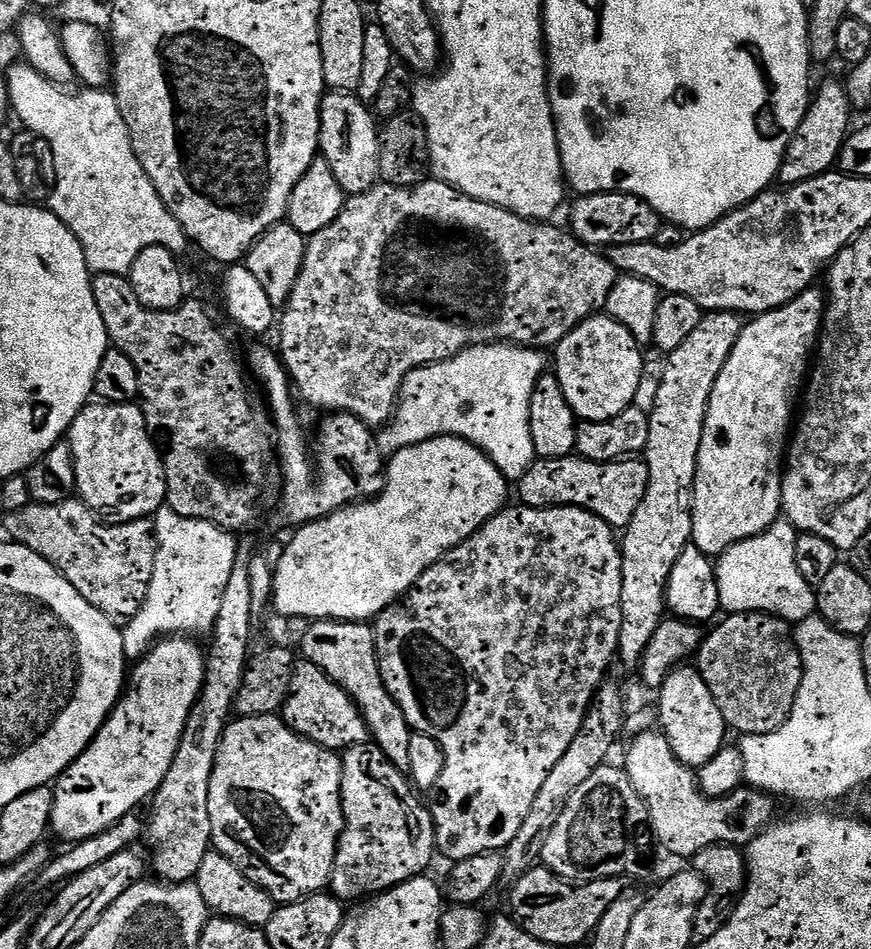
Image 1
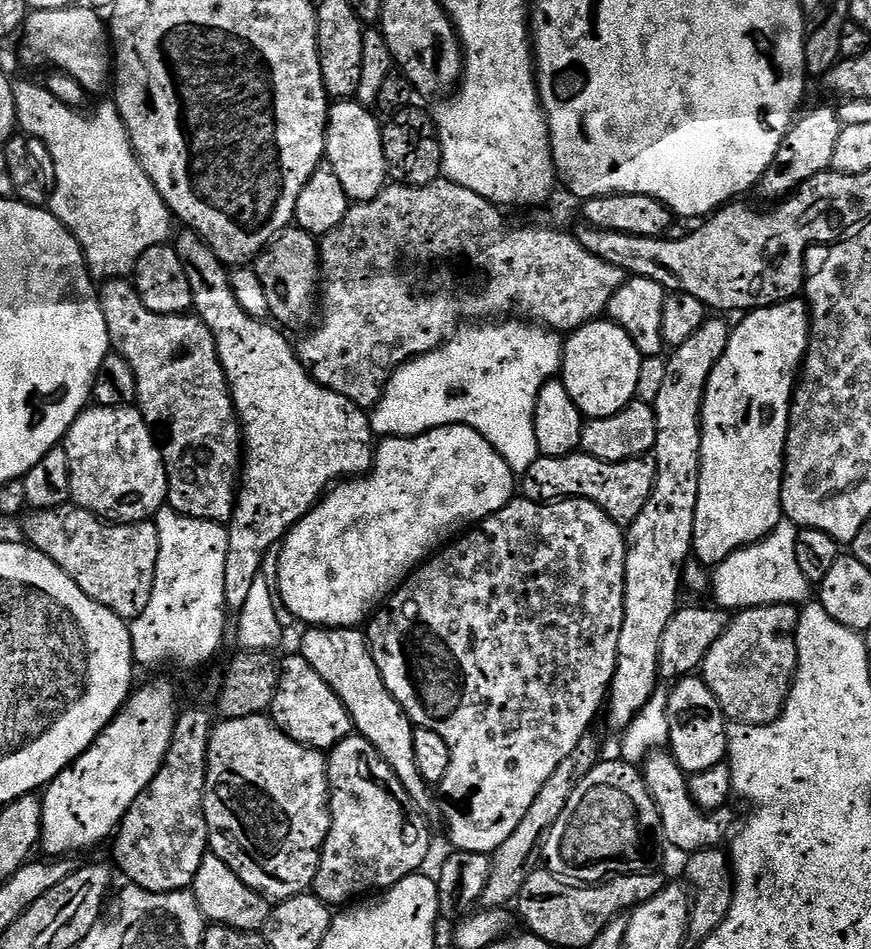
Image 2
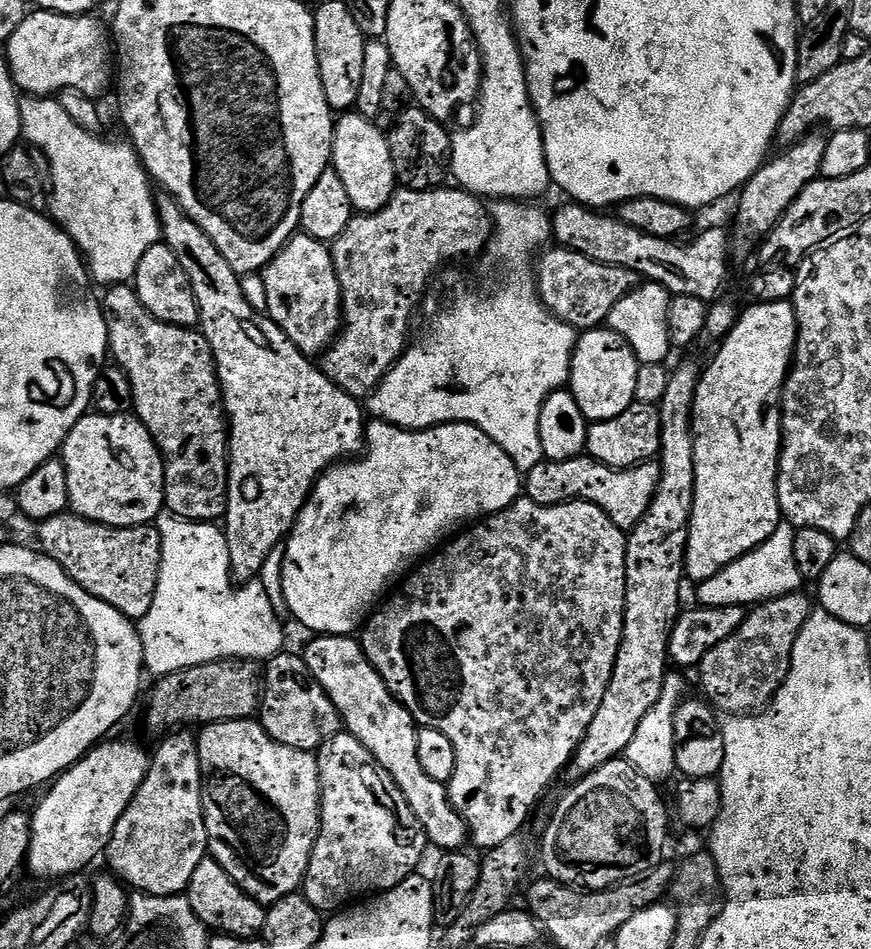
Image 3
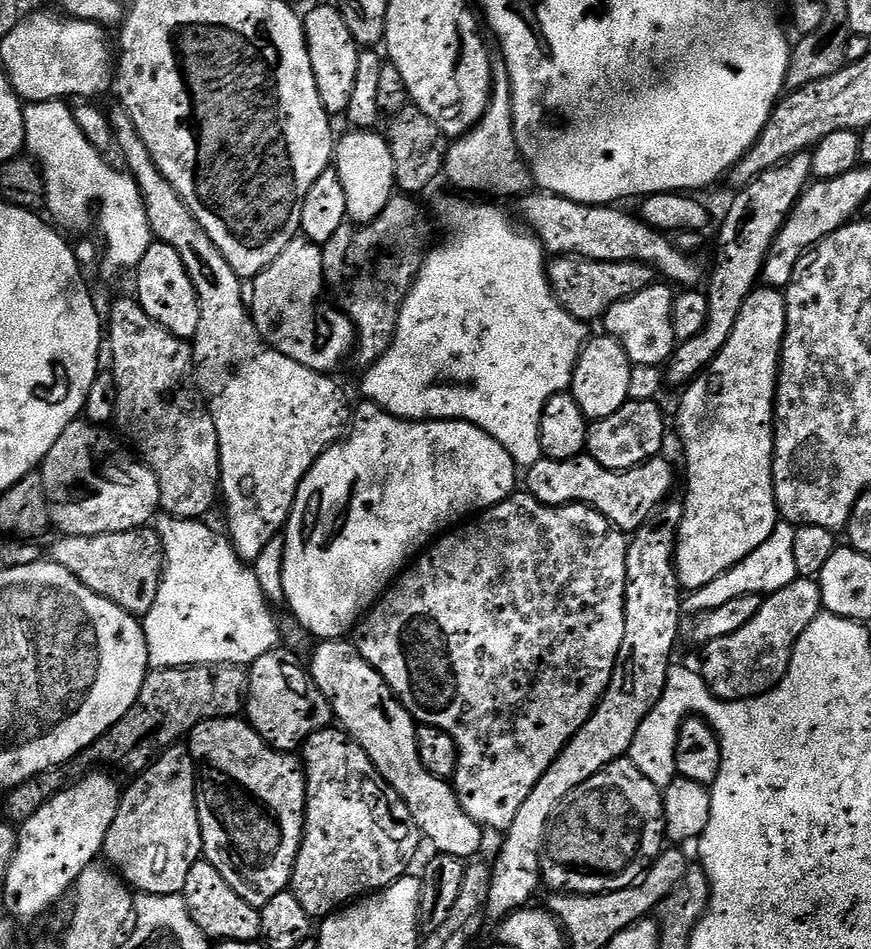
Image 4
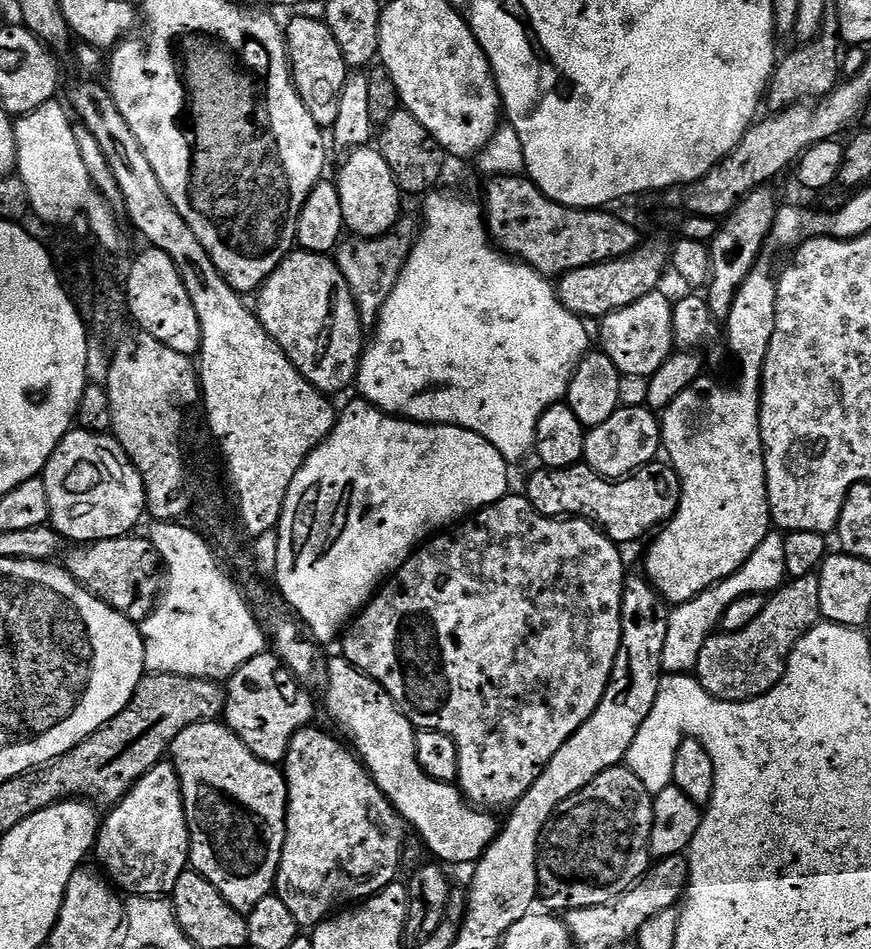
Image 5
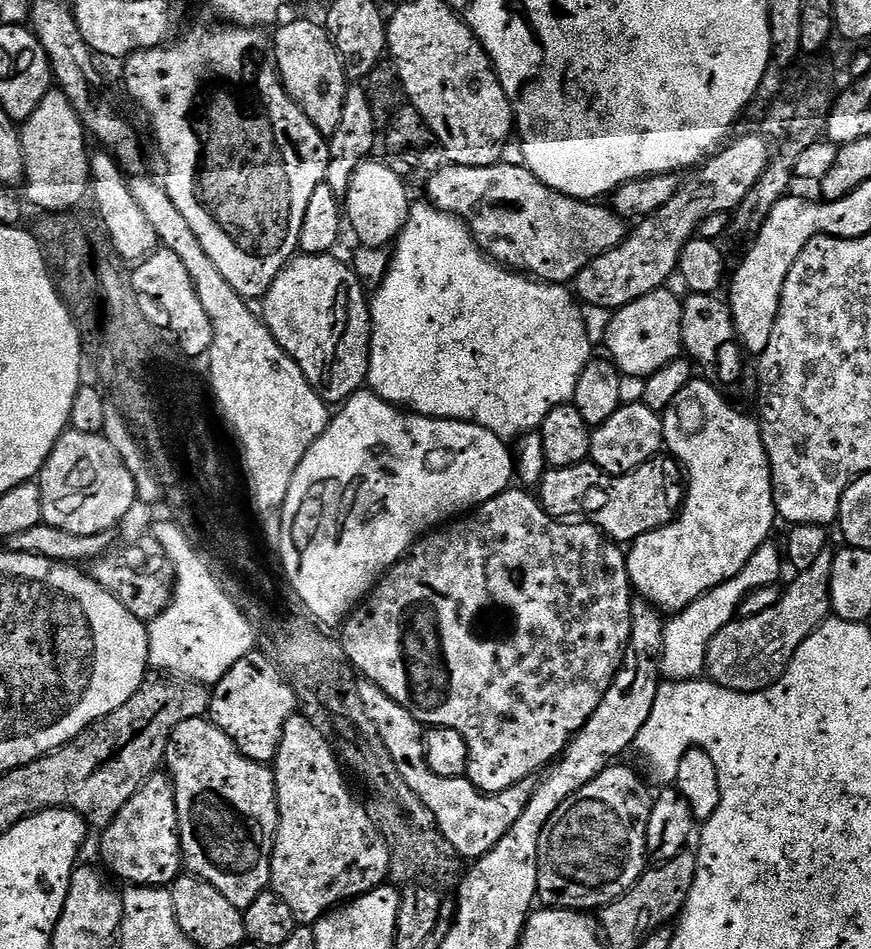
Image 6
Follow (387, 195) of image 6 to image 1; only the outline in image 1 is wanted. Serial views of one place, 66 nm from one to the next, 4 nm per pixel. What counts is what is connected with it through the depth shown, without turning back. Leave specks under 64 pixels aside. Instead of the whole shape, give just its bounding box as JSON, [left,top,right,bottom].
[320,91,380,196]

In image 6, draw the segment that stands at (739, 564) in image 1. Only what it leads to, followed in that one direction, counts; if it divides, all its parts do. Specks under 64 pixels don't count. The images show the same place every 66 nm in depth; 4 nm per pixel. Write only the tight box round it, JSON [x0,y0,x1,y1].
[660,543,782,680]

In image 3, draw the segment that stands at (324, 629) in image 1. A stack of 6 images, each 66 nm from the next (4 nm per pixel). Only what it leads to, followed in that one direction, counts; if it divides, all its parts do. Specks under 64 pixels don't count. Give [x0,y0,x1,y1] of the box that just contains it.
[302,634,469,850]

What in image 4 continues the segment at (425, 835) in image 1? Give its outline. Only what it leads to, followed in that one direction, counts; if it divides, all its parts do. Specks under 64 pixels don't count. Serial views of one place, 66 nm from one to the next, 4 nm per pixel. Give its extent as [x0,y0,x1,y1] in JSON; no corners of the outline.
[290,726,422,918]

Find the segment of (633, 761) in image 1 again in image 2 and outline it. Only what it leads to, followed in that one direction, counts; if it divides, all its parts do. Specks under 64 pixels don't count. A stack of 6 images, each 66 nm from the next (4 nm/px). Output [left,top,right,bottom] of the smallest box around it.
[642,751,736,854]

